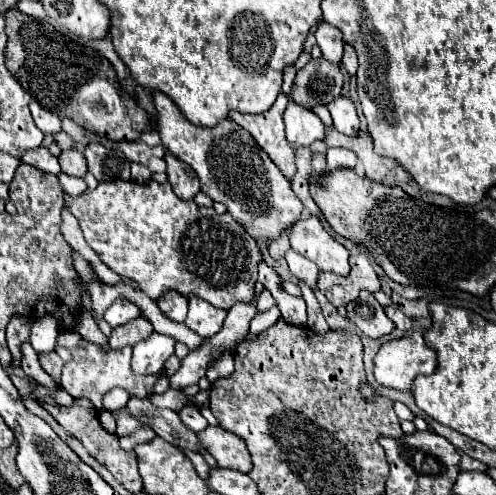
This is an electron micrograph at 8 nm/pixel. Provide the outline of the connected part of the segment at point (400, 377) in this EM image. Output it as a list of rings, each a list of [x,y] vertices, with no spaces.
[[[416,330],[410,332],[408,336],[400,338],[400,340],[392,340],[382,344],[382,348],[378,350],[376,358],[374,358],[374,374],[376,374],[376,382],[388,386],[388,388],[396,388],[396,390],[410,390],[414,378],[418,374],[432,374],[436,370],[436,352],[426,344],[424,340],[424,332]]]

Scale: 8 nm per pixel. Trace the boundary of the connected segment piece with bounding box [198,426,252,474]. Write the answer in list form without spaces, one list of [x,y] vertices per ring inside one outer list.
[[[208,426],[204,432],[198,432],[198,436],[202,436],[202,444],[206,444],[208,452],[218,460],[220,468],[238,470],[244,474],[252,470],[250,452],[236,434],[230,434],[220,426]]]

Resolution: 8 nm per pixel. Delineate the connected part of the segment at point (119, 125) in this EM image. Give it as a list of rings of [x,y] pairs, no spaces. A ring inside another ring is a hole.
[[[12,8],[10,12],[6,12],[4,18],[6,18],[6,36],[8,36],[6,66],[16,76],[16,80],[22,84],[22,88],[26,92],[30,92],[30,96],[40,106],[48,106],[50,112],[70,118],[76,124],[82,124],[84,128],[88,128],[108,140],[114,140],[114,142],[140,138],[140,134],[148,128],[148,114],[124,90],[120,90],[118,86],[114,86],[106,78],[102,78],[102,76],[116,76],[116,72],[104,56],[100,56],[96,50],[88,48],[92,40],[86,40],[86,38],[76,40],[68,34],[62,34],[54,28],[54,24],[50,24],[46,20],[30,18],[30,16],[22,14],[18,8]]]

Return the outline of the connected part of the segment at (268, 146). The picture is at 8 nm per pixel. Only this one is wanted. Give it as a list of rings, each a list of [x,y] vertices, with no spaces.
[[[278,94],[278,98],[272,104],[272,108],[266,110],[264,114],[230,112],[228,118],[234,120],[236,124],[240,124],[242,128],[246,128],[252,134],[252,138],[256,140],[256,144],[280,168],[280,172],[288,180],[292,180],[292,176],[296,172],[294,150],[290,148],[290,144],[286,144],[284,122],[282,122],[282,114],[286,110],[286,104],[288,104],[288,96],[286,94]]]

